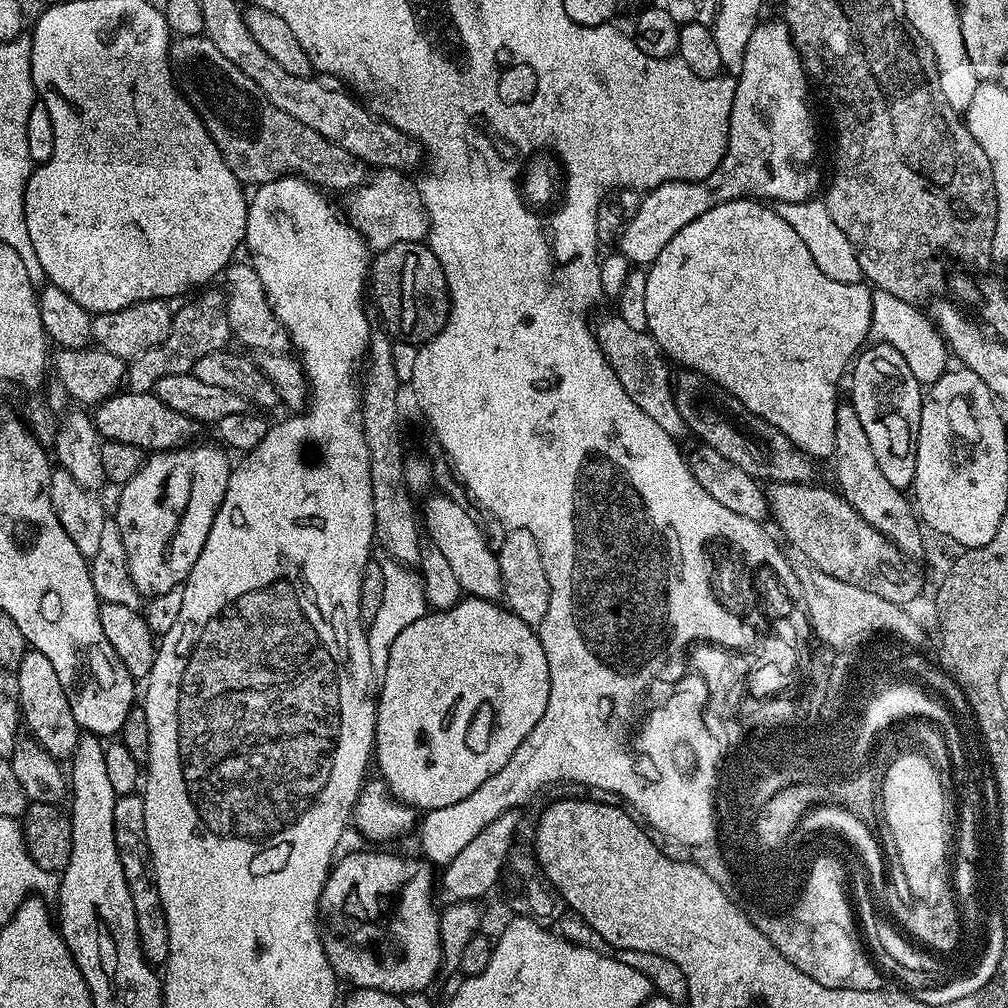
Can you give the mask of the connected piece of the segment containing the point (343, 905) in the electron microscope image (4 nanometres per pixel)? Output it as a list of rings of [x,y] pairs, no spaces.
[[[353,850],[347,855],[341,855],[333,863],[332,871],[329,872],[324,889],[320,895],[318,909],[318,927],[320,929],[320,941],[324,947],[326,958],[330,966],[336,971],[341,981],[349,980],[349,985],[358,988],[373,988],[393,994],[411,994],[424,992],[432,984],[432,979],[442,972],[442,953],[440,951],[440,912],[432,905],[432,871],[433,865],[423,858],[407,860],[404,856],[395,856],[392,852],[364,852],[365,850]]]

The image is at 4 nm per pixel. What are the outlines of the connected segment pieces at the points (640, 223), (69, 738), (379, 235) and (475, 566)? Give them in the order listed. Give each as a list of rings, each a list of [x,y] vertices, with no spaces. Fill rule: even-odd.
[[[783,19],[766,20],[757,23],[754,34],[750,34],[742,70],[735,77],[736,93],[734,106],[730,110],[728,149],[705,180],[667,180],[643,193],[638,214],[624,223],[618,241],[618,250],[629,265],[651,266],[658,254],[662,254],[662,246],[666,246],[666,242],[670,242],[670,238],[674,238],[682,226],[690,226],[694,218],[702,218],[702,214],[706,214],[706,210],[714,210],[714,206],[745,198],[781,204],[802,202],[813,199],[821,191],[822,176],[820,180],[820,168],[816,165],[816,128],[812,125],[812,112],[808,109],[810,84],[806,79],[804,64],[796,53],[792,36]]]
[[[25,651],[22,662],[14,669],[14,676],[18,707],[23,723],[32,731],[31,739],[41,744],[55,760],[67,761],[76,752],[82,730],[76,724],[74,710],[70,710],[66,690],[54,671],[50,658],[46,658],[46,654],[41,652]]]
[[[381,168],[361,188],[353,188],[347,193],[346,219],[359,230],[360,237],[373,253],[394,246],[394,242],[423,241],[427,237],[428,216],[424,212],[424,203],[417,185],[408,179],[405,173],[394,168]]]
[[[432,496],[422,504],[422,528],[427,539],[437,544],[450,562],[454,575],[460,583],[461,593],[476,596],[479,600],[499,601],[504,595],[502,570],[493,549],[488,549],[488,540],[476,520],[460,504],[448,496]]]

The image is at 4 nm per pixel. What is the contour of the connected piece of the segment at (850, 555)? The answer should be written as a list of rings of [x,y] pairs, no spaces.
[[[805,482],[803,484],[774,484],[769,483],[766,488],[766,499],[770,509],[771,519],[776,519],[780,532],[789,541],[791,547],[802,550],[808,561],[818,570],[830,574],[830,578],[838,578],[838,582],[850,582],[850,586],[858,586],[870,594],[878,594],[878,598],[886,598],[886,602],[894,602],[901,606],[911,605],[911,600],[920,596],[924,588],[924,580],[920,572],[915,568],[915,563],[909,562],[904,553],[900,551],[890,538],[886,538],[839,491],[828,488],[815,488],[815,483]]]

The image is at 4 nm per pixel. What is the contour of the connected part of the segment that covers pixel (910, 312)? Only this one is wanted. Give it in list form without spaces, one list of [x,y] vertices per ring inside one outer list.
[[[879,290],[872,292],[872,321],[868,331],[868,340],[872,344],[889,344],[906,358],[906,366],[914,378],[922,386],[938,382],[942,374],[949,371],[950,353],[944,342],[943,335],[935,323],[931,324],[926,317],[920,313],[921,309],[910,302],[902,302],[902,298],[894,298],[894,294]]]

